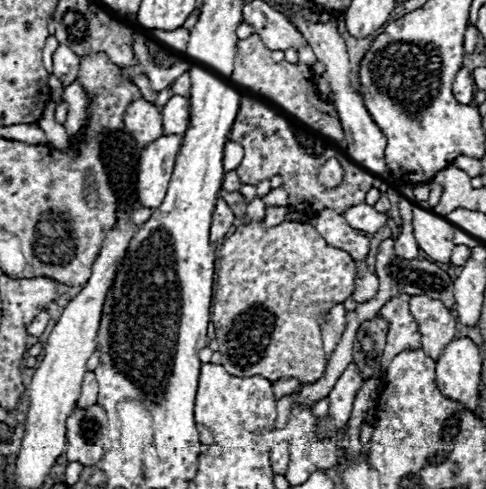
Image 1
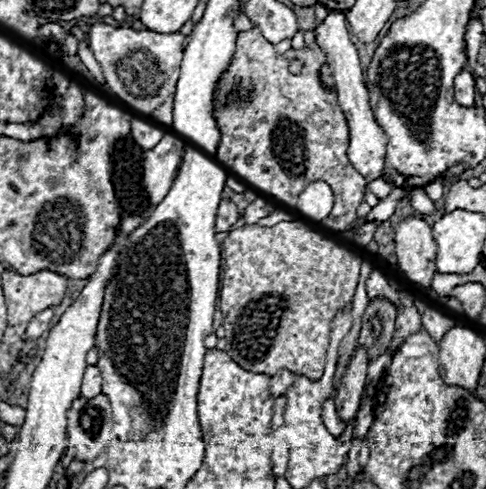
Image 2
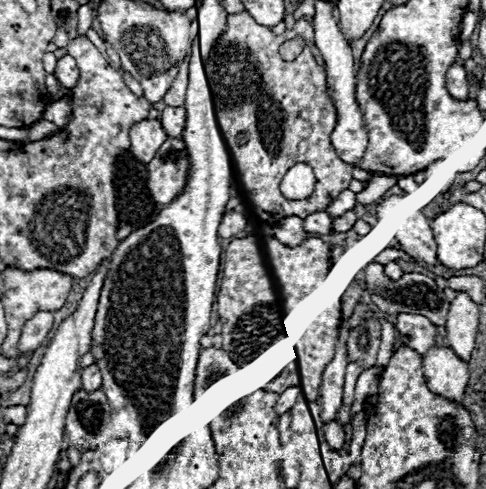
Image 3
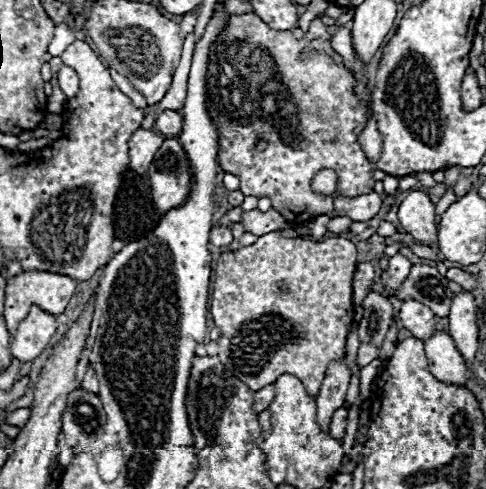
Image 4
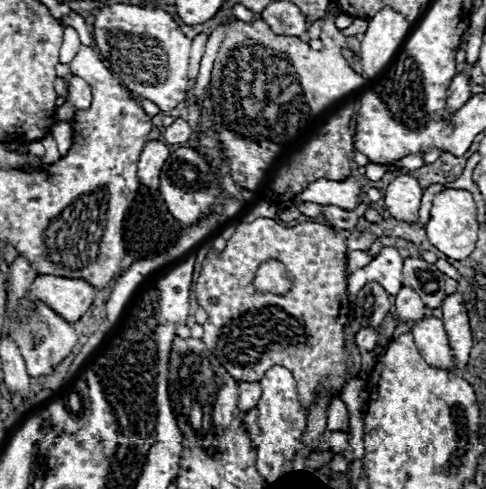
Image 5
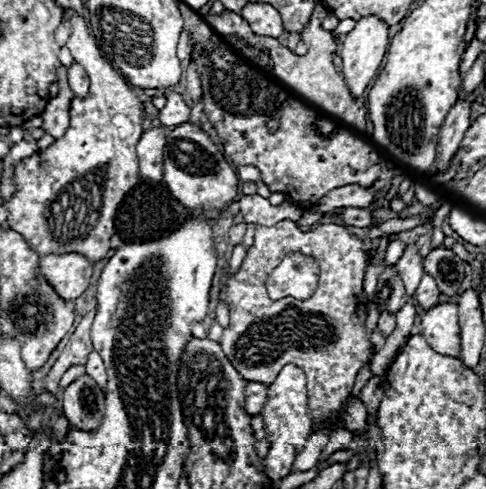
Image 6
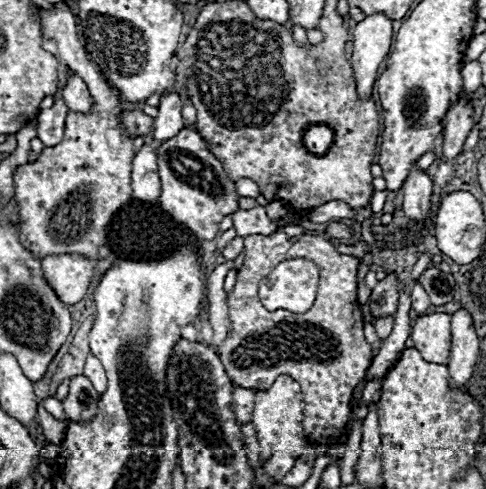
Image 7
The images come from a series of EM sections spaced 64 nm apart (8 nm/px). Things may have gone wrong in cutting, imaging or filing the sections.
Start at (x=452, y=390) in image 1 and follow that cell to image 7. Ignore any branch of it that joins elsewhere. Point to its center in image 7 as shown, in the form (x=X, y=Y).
(x=432, y=334)

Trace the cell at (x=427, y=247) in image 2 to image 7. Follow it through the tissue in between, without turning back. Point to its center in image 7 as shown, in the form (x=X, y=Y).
(x=418, y=187)

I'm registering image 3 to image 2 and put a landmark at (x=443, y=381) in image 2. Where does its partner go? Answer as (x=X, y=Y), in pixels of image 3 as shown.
(x=429, y=399)

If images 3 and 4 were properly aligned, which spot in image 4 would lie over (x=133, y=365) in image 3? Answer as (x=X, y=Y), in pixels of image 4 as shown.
(x=130, y=373)

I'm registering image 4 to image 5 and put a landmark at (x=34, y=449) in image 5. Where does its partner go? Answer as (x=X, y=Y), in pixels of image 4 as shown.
(x=47, y=461)

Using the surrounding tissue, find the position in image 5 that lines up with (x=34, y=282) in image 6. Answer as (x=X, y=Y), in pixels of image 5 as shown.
(x=39, y=298)

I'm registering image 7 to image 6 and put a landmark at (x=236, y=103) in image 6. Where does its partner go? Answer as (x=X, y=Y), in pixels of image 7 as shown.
(x=229, y=115)

